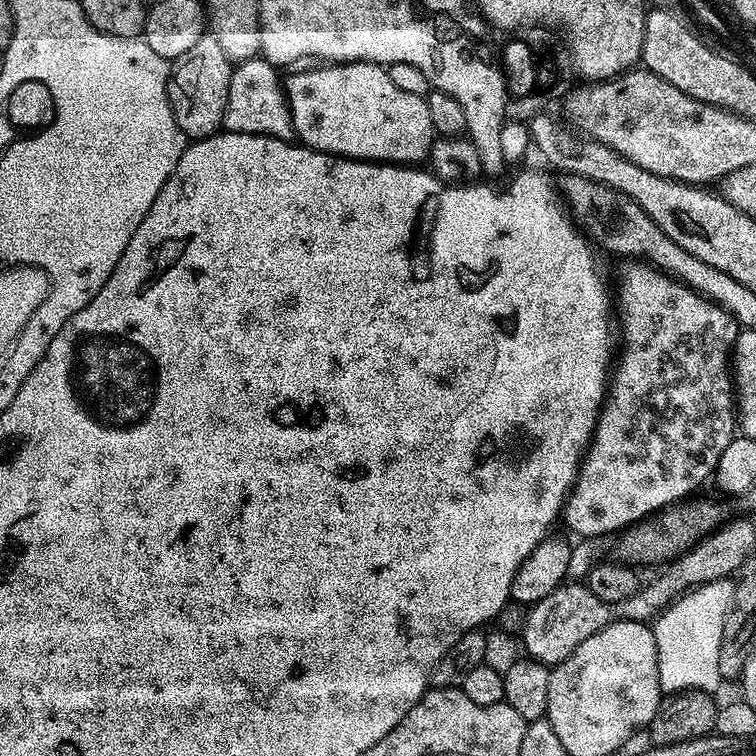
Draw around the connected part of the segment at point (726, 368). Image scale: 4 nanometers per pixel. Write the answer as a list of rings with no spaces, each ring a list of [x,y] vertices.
[[[648,262],[640,263],[642,264],[638,265],[629,276],[621,278],[620,293],[614,296],[615,311],[616,308],[620,311],[620,332],[624,335],[624,345],[620,348],[620,361],[617,364],[615,361],[610,372],[610,383],[606,388],[600,416],[596,419],[596,431],[593,432],[591,441],[583,453],[578,465],[576,482],[572,485],[572,491],[569,492],[568,499],[564,501],[562,509],[562,524],[565,524],[570,531],[577,532],[580,538],[608,536],[611,532],[623,533],[633,524],[643,522],[669,506],[687,501],[691,497],[688,495],[695,488],[700,488],[707,480],[709,483],[713,479],[718,458],[722,458],[722,450],[730,446],[732,437],[738,432],[738,400],[734,395],[734,372],[730,367],[730,357],[733,355],[738,335],[735,317],[723,305],[700,295],[695,289],[688,287],[683,280],[657,270]]]

